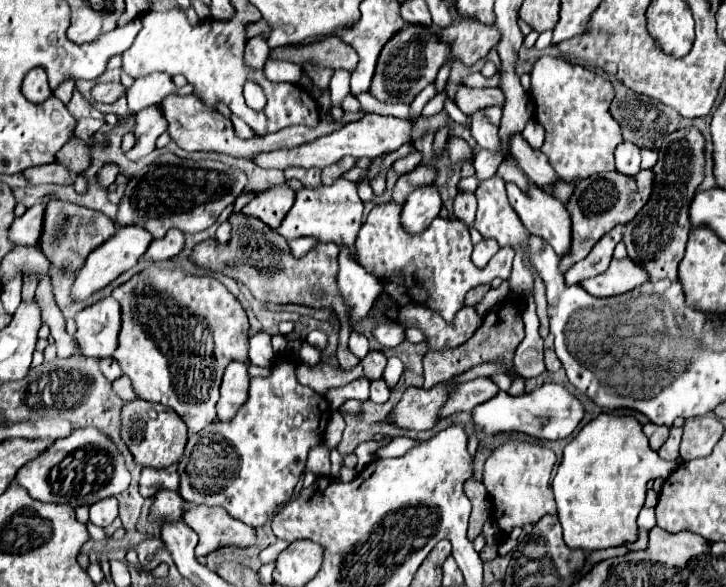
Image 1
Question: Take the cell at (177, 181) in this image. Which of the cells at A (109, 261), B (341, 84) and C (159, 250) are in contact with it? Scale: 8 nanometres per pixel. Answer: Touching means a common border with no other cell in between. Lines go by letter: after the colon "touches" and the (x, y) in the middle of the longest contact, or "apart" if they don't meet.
A: touches (140, 227)
B: apart
C: touches (168, 230)

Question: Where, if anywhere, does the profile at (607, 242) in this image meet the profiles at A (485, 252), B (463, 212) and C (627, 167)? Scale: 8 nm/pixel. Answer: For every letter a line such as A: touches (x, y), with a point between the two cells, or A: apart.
A: apart
B: apart
C: apart

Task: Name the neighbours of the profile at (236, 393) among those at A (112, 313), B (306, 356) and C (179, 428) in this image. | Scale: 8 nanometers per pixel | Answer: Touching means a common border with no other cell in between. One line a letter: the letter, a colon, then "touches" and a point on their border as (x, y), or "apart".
A: apart
B: apart
C: apart

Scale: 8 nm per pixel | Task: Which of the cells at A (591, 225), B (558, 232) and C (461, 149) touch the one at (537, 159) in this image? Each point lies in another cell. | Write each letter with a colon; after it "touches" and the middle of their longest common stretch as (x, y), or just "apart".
A: apart
B: touches (537, 185)
C: apart

